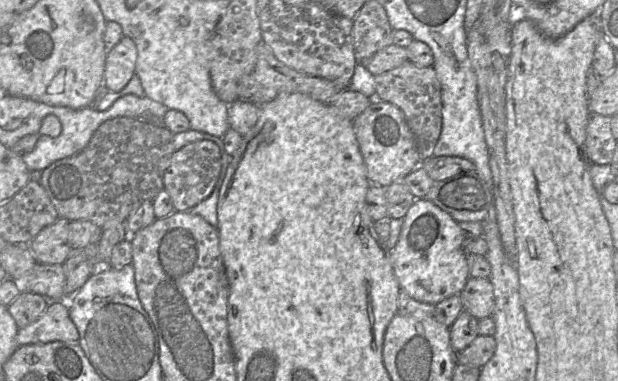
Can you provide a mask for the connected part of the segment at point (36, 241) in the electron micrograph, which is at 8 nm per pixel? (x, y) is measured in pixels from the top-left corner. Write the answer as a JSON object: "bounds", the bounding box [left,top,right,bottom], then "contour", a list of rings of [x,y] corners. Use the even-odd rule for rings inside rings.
{"bounds":[29,219,73,264],"contour":[[[58,219],[43,228],[29,243],[34,259],[38,264],[63,264],[73,252],[67,241],[69,220]]]}

